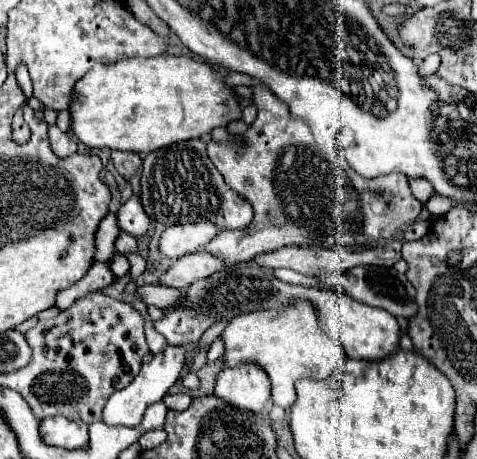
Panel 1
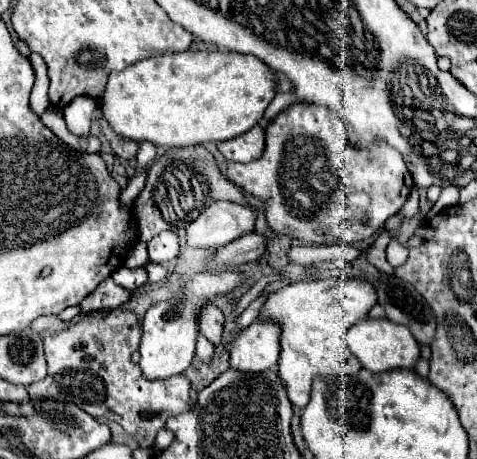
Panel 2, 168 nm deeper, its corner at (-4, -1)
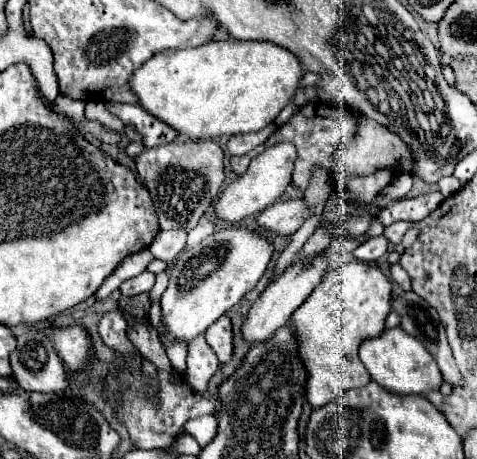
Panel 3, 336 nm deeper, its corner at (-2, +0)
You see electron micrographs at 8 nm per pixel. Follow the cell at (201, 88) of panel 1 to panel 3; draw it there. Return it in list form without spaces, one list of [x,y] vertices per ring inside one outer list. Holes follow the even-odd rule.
[[[211,40],[197,48],[183,48],[161,52],[153,56],[137,74],[131,76],[129,84],[141,100],[141,106],[157,116],[159,120],[173,126],[179,134],[191,136],[193,140],[233,136],[261,130],[271,124],[277,114],[293,100],[295,90],[303,78],[303,66],[295,54],[273,44],[273,42],[241,42],[241,40]]]

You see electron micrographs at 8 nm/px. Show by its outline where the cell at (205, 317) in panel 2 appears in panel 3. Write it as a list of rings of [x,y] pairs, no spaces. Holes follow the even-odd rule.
[[[223,314],[213,326],[209,326],[205,336],[207,336],[207,344],[213,348],[219,362],[221,364],[229,362],[233,356],[233,326],[229,316]]]

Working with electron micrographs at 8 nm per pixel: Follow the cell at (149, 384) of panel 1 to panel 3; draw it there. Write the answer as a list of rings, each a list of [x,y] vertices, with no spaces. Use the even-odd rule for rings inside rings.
[[[231,224],[207,236],[199,246],[181,252],[169,272],[169,286],[163,292],[161,308],[169,334],[179,340],[193,340],[205,332],[219,316],[231,310],[245,292],[253,290],[273,256],[273,242],[257,228],[249,230]]]

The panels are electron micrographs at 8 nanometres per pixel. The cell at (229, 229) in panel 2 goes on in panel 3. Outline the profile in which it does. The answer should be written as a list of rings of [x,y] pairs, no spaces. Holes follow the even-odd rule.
[[[287,142],[271,146],[265,152],[261,152],[259,156],[255,156],[249,164],[249,170],[245,174],[241,174],[237,180],[233,180],[223,190],[223,194],[219,196],[219,202],[215,206],[215,214],[231,224],[239,224],[243,218],[263,212],[267,206],[277,202],[281,198],[281,194],[285,192],[285,188],[291,184],[295,158],[297,158],[295,146],[287,144]]]

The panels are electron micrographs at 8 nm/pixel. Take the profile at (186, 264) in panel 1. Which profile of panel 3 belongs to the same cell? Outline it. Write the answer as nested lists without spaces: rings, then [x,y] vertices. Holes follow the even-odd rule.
[[[297,196],[291,200],[279,200],[273,206],[265,208],[257,216],[257,224],[261,230],[273,230],[285,236],[291,236],[307,218],[311,216],[305,196]]]

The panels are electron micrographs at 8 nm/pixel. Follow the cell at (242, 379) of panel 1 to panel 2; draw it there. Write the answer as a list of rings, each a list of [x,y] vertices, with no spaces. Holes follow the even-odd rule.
[[[251,323],[237,335],[231,347],[229,367],[259,375],[277,365],[279,359],[279,327],[275,323]]]

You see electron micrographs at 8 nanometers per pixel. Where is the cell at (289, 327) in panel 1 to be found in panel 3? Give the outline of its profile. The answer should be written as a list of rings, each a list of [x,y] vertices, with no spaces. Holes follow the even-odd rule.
[[[367,262],[343,264],[321,280],[309,298],[295,310],[291,318],[297,340],[301,342],[301,360],[309,372],[305,396],[313,408],[325,406],[333,398],[351,388],[371,382],[367,368],[359,362],[359,346],[363,340],[379,336],[391,312],[391,280],[381,268]]]

